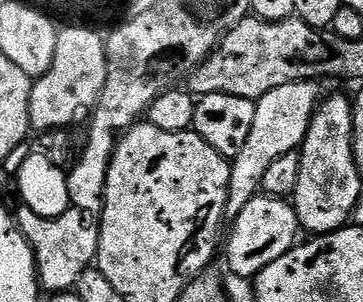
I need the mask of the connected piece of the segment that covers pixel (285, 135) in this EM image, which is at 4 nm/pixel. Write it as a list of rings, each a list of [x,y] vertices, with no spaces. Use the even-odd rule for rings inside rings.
[[[315,81],[290,83],[281,85],[281,89],[269,89],[255,104],[253,113],[253,130],[245,140],[241,153],[231,163],[231,180],[229,181],[229,201],[227,215],[234,217],[253,201],[253,197],[260,194],[265,173],[277,157],[285,157],[285,153],[298,151],[305,141],[305,133],[309,129],[315,110],[319,108],[321,94],[320,84]]]

